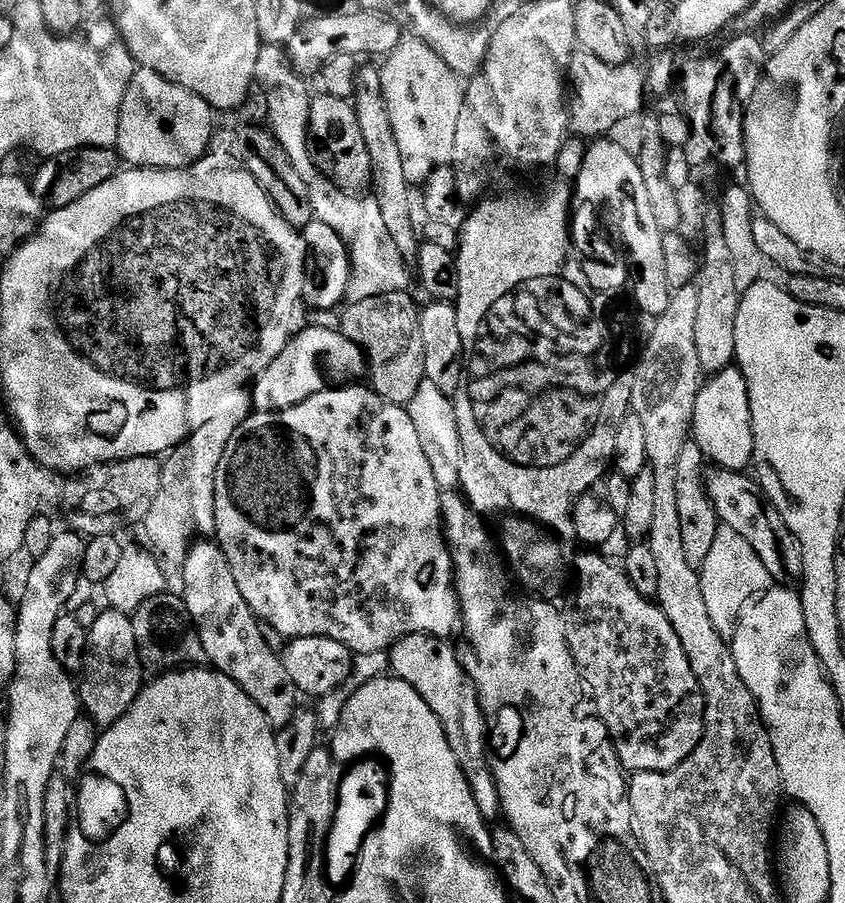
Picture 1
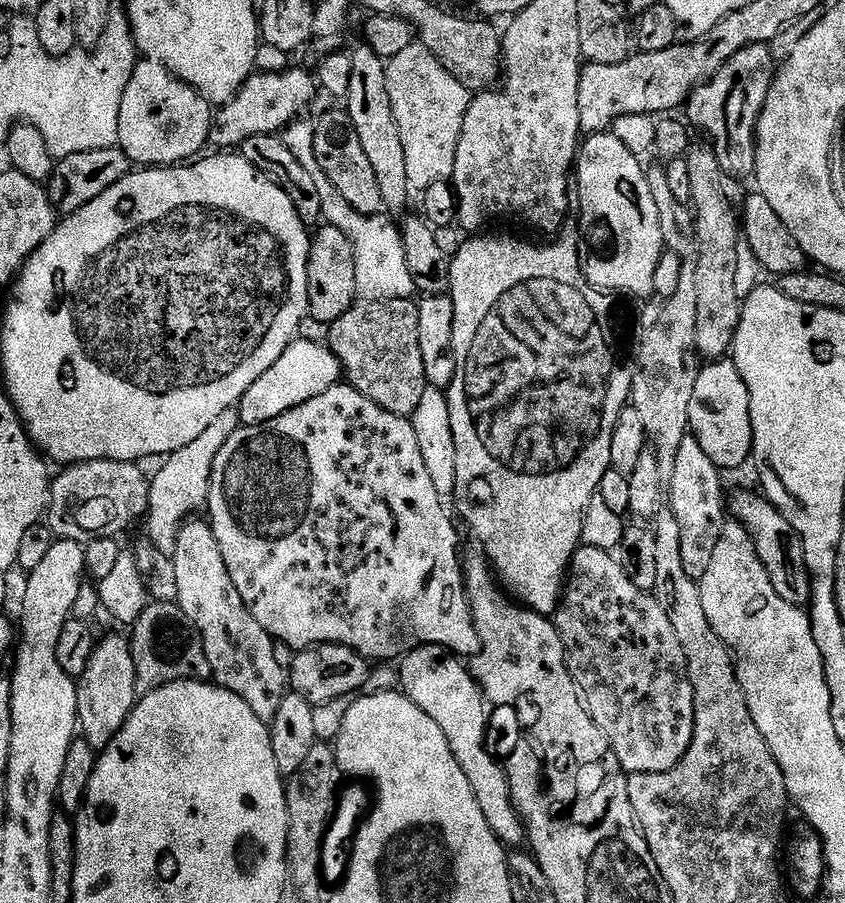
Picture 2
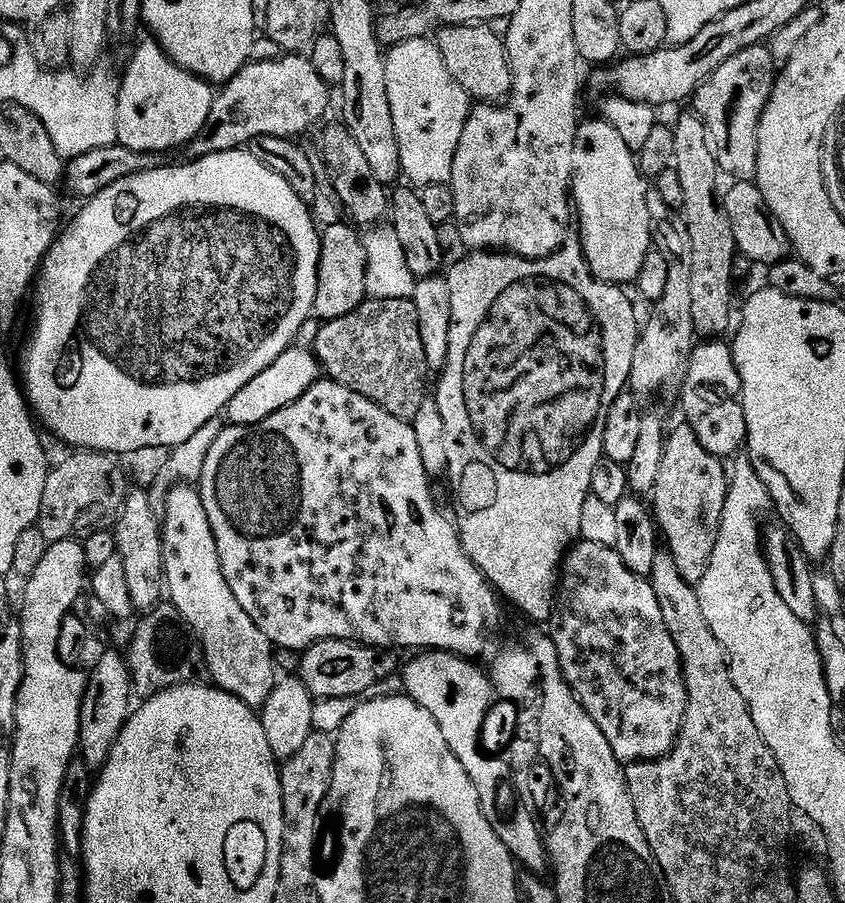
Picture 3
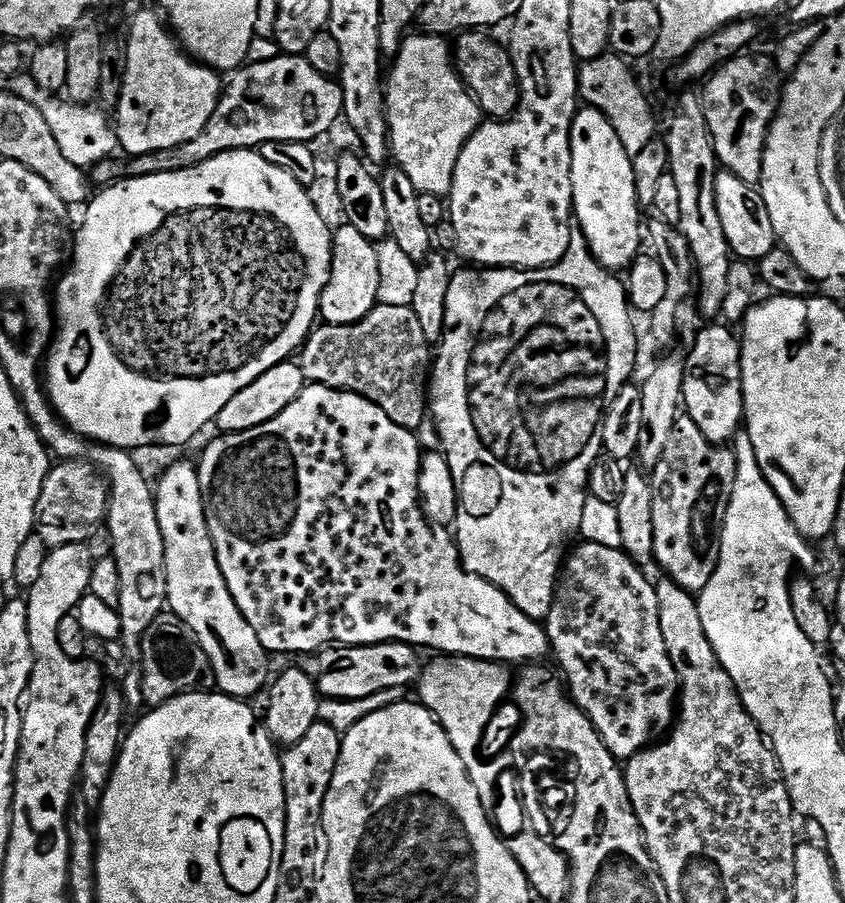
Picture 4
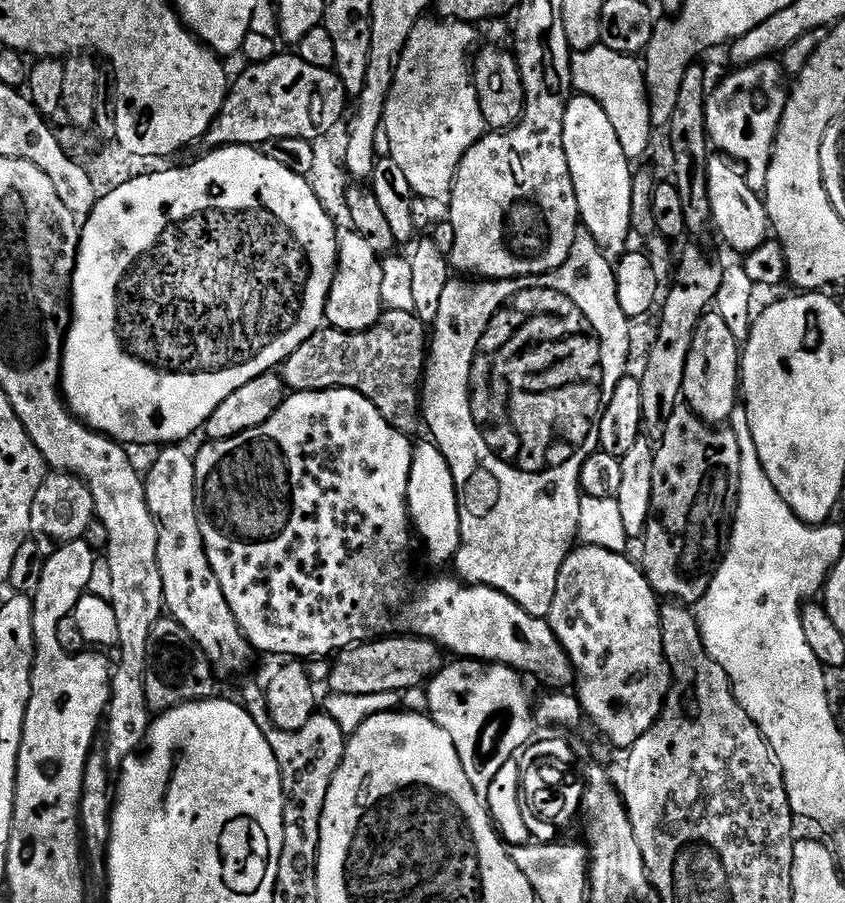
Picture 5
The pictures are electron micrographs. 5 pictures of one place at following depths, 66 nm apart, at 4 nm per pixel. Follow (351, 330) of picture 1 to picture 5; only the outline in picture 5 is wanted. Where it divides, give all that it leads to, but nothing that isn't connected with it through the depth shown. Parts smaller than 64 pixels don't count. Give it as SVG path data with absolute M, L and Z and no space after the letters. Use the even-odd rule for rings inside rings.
M384 310L380 313L379 322L364 332L343 332L331 326L321 327L294 354L290 354L282 365L282 379L292 392L321 392L331 388L354 390L365 396L394 426L394 430L403 432L405 436L415 437L415 432L422 428L422 381L426 353L430 348L430 340L426 335L426 325L415 312L402 310Z

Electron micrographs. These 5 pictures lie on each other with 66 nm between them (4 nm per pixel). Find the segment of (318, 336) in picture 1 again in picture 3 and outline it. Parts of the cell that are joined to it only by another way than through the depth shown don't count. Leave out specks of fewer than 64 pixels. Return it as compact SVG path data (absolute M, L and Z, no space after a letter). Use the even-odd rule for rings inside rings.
M293 346L285 350L271 366L262 370L262 374L258 374L258 378L246 382L246 386L242 386L238 394L234 394L234 398L226 409L226 420L229 425L262 422L270 418L270 414L302 398L306 390L316 385L317 380L322 376L320 361L316 359L315 351L308 349L307 352L306 349L300 347Z

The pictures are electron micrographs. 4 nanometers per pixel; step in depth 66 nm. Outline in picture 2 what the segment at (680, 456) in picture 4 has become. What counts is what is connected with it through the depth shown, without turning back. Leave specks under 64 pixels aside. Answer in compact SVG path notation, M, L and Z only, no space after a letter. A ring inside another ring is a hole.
M689 434L682 446L678 446L678 454L674 458L674 474L666 482L666 504L678 522L682 566L686 566L686 574L690 574L690 578L697 582L704 577L714 558L714 549L718 546L718 538L726 523L726 496L724 500L720 476L721 469L710 462L706 450L702 450L695 436Z

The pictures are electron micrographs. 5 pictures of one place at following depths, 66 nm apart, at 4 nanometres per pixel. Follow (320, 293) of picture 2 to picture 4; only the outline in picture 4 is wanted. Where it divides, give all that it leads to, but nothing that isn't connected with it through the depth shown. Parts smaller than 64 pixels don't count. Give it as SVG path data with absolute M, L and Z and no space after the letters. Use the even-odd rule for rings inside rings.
M347 222L332 234L332 265L330 278L322 290L319 319L326 324L353 324L378 303L378 256L376 244Z

